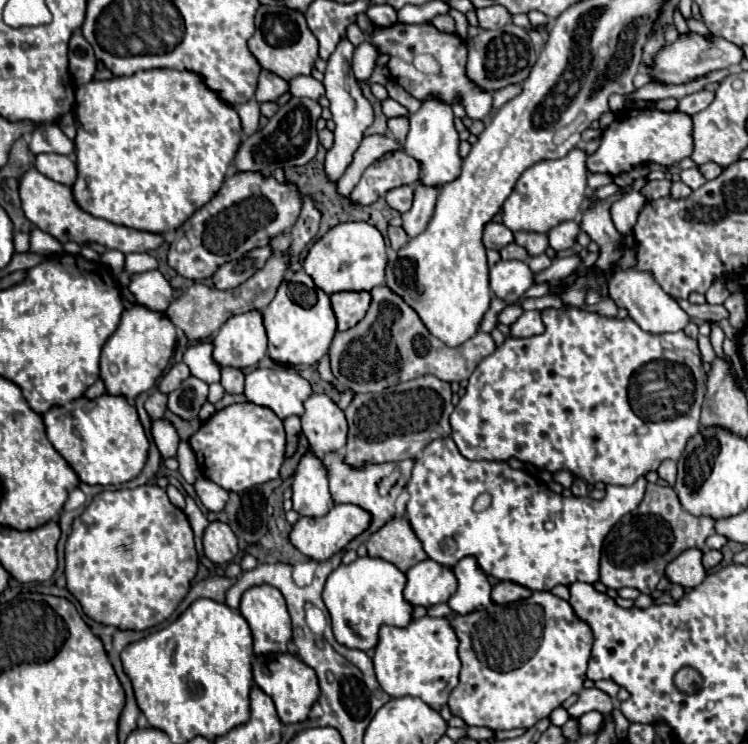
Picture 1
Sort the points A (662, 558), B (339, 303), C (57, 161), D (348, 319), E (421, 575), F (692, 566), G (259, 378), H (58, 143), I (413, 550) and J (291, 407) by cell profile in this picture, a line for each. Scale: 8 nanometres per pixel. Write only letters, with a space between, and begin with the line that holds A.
A
B D
C
E
F
G J
H
I

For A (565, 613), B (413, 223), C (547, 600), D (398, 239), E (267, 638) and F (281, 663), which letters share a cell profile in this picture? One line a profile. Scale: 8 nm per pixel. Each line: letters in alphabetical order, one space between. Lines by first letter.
A C
B
D
E
F

